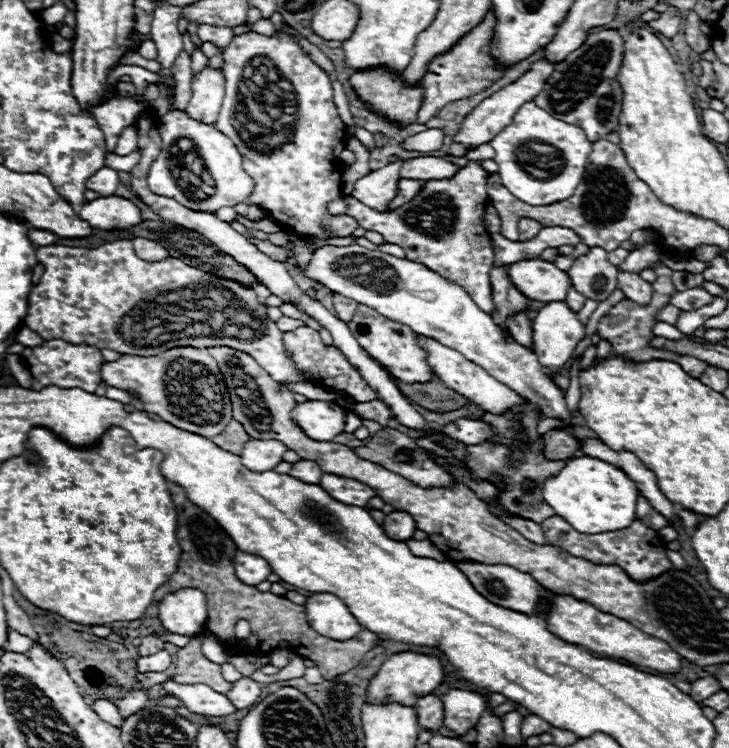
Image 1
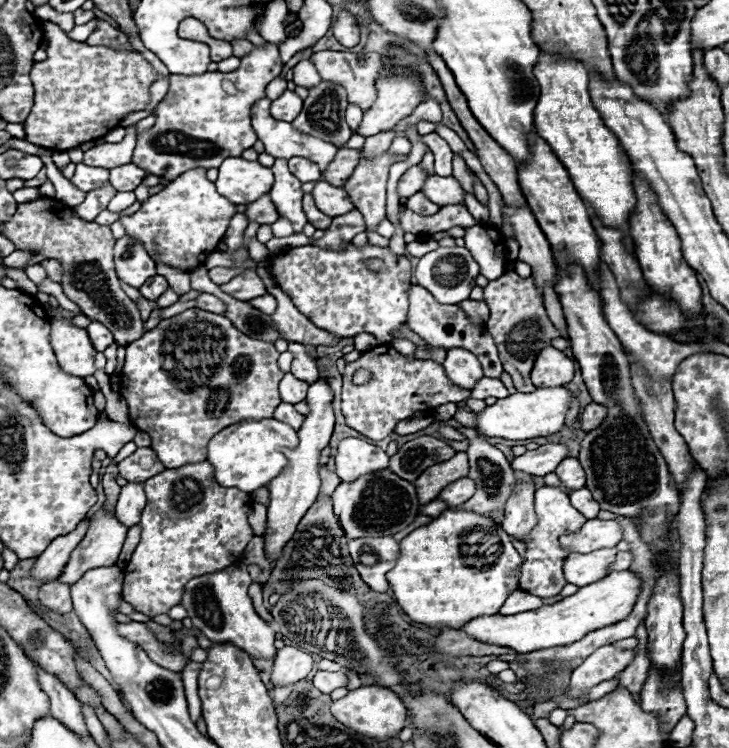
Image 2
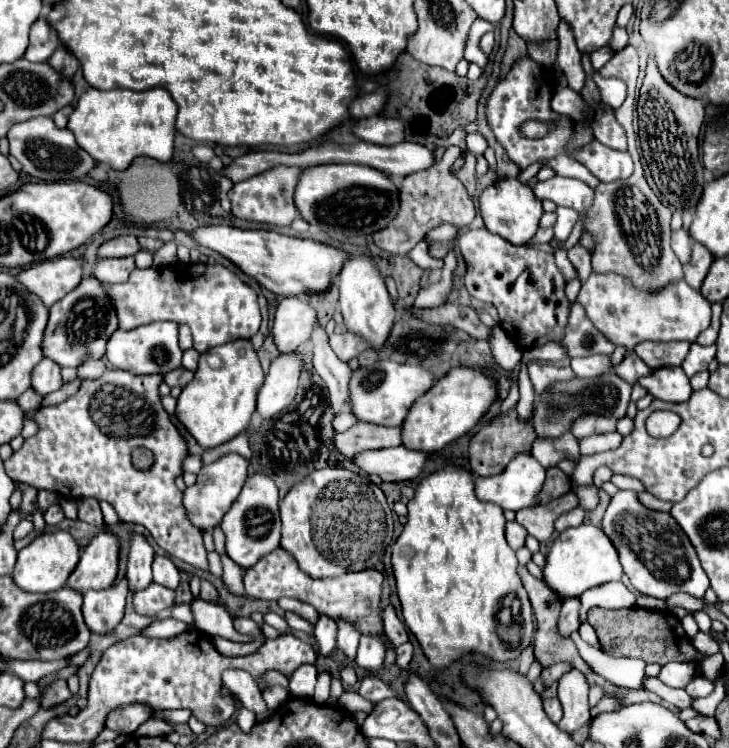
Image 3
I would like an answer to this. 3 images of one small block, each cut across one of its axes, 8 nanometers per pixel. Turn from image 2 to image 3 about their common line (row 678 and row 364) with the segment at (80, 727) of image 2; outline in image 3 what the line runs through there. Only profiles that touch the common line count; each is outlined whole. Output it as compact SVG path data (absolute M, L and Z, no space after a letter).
M42 360L34 372L32 372L32 388L46 396L50 392L56 392L62 386L62 376L60 376L60 366L54 364L54 360Z

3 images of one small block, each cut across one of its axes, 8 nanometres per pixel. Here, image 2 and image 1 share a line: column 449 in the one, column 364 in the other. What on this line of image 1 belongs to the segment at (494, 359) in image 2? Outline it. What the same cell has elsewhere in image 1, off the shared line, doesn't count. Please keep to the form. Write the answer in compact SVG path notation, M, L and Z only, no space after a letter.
M358 304L352 320L348 322L348 328L352 332L352 336L358 340L358 344L374 358L378 360L394 378L398 380L406 380L410 382L424 382L432 376L432 370L426 362L426 352L416 344L414 332L412 328L408 328L406 324L400 322L392 322L390 318L378 314L376 310Z

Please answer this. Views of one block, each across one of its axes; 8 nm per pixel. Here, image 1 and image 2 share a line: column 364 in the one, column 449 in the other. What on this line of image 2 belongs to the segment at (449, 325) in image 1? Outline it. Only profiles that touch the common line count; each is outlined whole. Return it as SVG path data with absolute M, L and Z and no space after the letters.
M438 248L432 250L428 254L424 254L418 262L418 266L414 268L414 276L416 276L416 284L426 288L440 304L460 304L468 298L470 290L476 286L474 280L478 276L478 264L476 260L470 256L470 252L466 248Z

